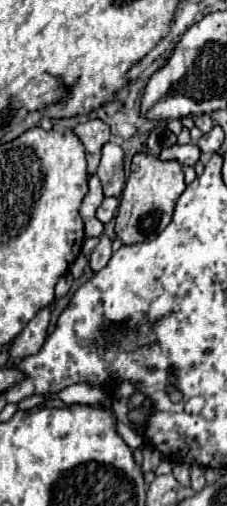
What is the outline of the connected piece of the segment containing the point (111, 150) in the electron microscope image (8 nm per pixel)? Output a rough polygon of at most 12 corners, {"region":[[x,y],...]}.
{"region":[[106,142],[96,174],[104,196],[120,196],[124,174],[124,152]]}

